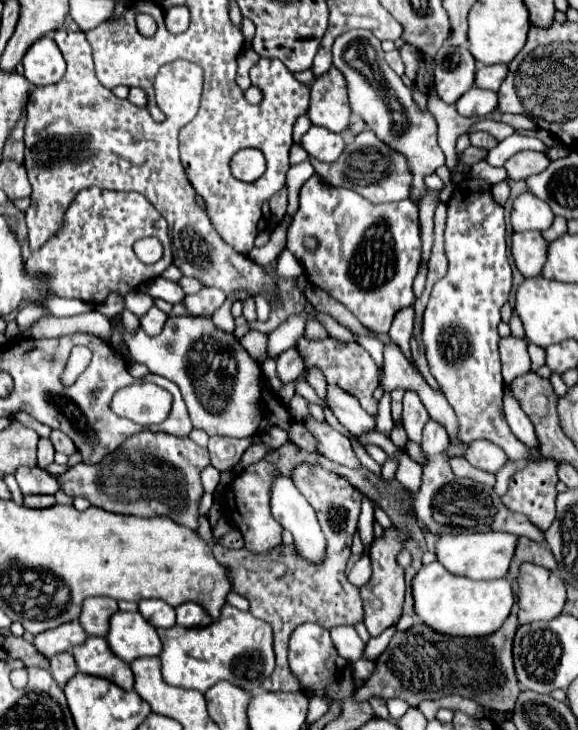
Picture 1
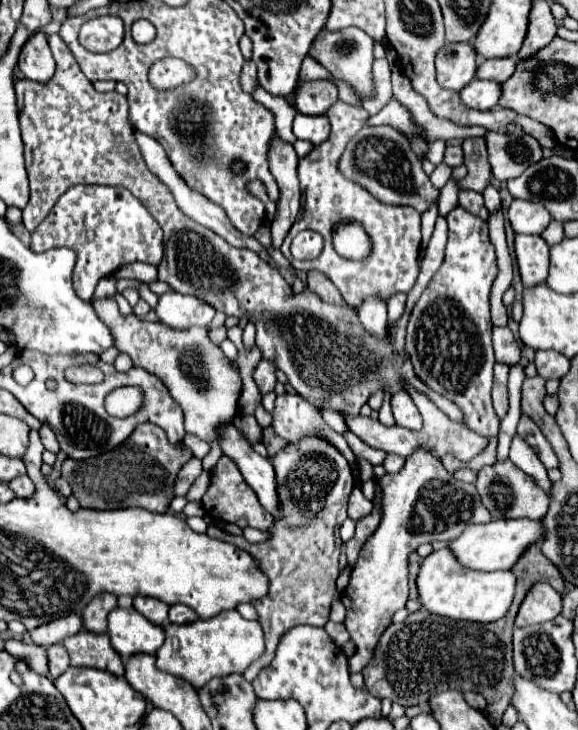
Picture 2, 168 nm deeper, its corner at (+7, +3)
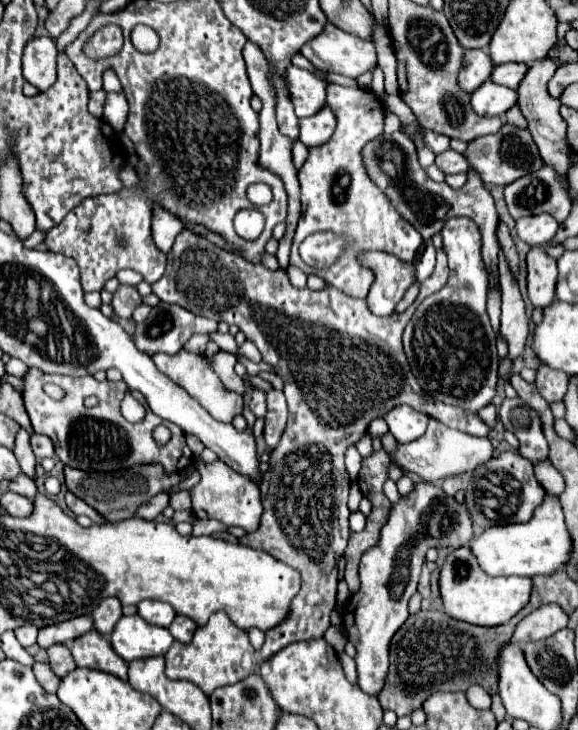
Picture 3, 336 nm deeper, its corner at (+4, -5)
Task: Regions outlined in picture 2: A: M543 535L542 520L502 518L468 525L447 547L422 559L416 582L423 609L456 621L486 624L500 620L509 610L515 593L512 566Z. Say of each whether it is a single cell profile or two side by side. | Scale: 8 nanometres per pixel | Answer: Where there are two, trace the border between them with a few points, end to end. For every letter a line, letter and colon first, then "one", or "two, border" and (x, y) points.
A: two, border (448, 546), (452, 556), (463, 567), (480, 571), (493, 571), (496, 569), (509, 571)

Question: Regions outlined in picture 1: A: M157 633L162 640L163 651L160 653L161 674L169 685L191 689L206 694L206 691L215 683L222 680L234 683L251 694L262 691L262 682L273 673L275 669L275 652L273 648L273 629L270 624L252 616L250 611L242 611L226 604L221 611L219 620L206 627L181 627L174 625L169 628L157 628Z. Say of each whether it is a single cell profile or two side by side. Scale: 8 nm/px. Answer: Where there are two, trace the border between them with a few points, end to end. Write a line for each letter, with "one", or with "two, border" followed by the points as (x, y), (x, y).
A: one

